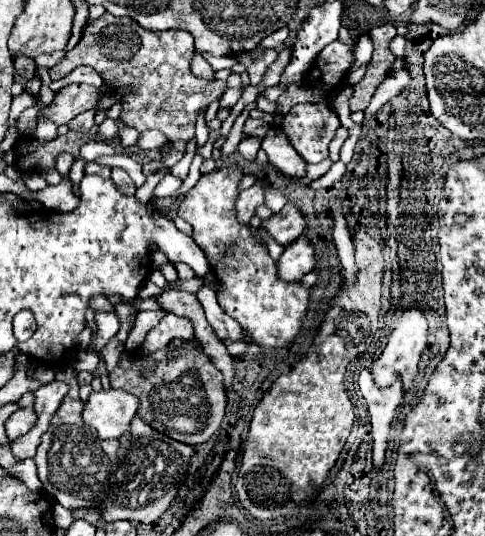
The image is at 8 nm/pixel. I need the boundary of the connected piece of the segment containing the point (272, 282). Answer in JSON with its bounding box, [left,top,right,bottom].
[179,167,311,347]

